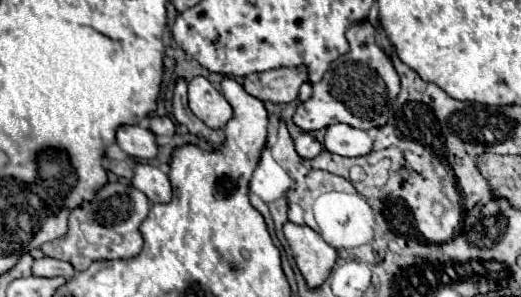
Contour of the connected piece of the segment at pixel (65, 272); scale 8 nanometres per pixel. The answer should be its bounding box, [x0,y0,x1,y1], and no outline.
[31,257,75,279]

